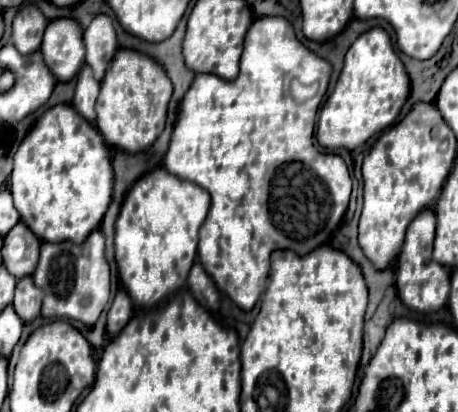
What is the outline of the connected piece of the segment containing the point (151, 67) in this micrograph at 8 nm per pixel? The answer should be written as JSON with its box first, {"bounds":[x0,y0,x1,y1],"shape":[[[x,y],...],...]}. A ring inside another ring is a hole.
{"bounds":[96,50,170,152],"shape":[[[118,50],[100,84],[100,96],[96,100],[96,128],[112,146],[126,152],[144,150],[164,130],[170,96],[170,78],[158,62],[148,56],[140,56],[134,50]]]}

